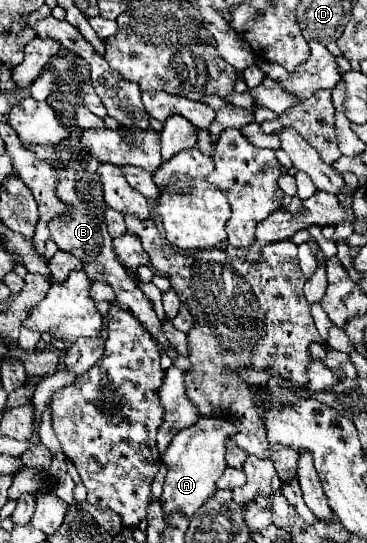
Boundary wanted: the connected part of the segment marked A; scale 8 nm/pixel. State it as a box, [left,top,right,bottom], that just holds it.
[162,418,236,516]

